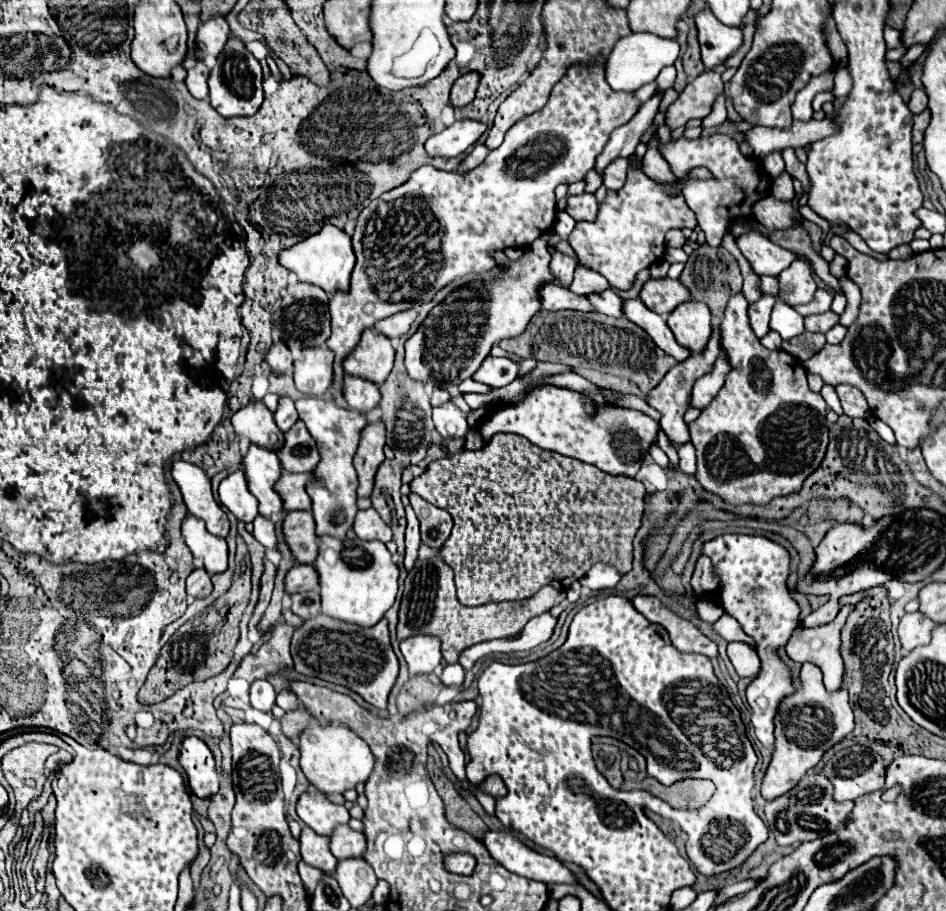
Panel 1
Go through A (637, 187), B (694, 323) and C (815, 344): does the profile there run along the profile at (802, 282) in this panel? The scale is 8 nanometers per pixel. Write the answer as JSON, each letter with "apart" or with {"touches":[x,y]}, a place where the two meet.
{"A":"apart","B":"apart","C":"apart"}

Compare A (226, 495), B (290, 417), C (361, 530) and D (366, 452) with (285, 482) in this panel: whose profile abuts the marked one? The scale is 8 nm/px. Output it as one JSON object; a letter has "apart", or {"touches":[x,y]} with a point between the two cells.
{"A":"apart","B":"apart","C":"apart","D":"apart"}

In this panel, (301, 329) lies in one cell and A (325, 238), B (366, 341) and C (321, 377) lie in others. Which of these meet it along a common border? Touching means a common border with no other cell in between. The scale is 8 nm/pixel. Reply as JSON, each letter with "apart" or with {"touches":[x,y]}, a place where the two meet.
{"A":{"touches":[316,285]},"B":"apart","C":{"touches":[308,347]}}

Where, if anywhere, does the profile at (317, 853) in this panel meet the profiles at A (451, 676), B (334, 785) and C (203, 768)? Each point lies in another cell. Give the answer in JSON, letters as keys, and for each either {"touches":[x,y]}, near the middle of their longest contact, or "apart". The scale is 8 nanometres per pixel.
{"A":"apart","B":"apart","C":"apart"}

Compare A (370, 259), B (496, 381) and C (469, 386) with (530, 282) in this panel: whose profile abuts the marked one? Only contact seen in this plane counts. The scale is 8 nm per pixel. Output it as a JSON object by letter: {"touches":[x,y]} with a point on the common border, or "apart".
{"A":{"touches":[494,258]},"B":{"touches":[479,366]},"C":{"touches":[461,382]}}

